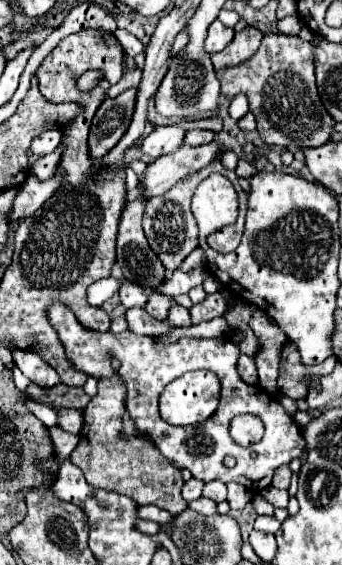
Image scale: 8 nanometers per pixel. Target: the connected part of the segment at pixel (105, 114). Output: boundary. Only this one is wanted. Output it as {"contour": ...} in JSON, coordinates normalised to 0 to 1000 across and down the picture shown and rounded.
{"contour":[[[383,154],[354,168],[342,168],[336,175],[307,175],[295,182],[295,189],[272,207],[260,235],[266,274],[289,281],[348,253],[348,246],[365,239],[389,211],[395,175],[401,175],[401,158]]]}

